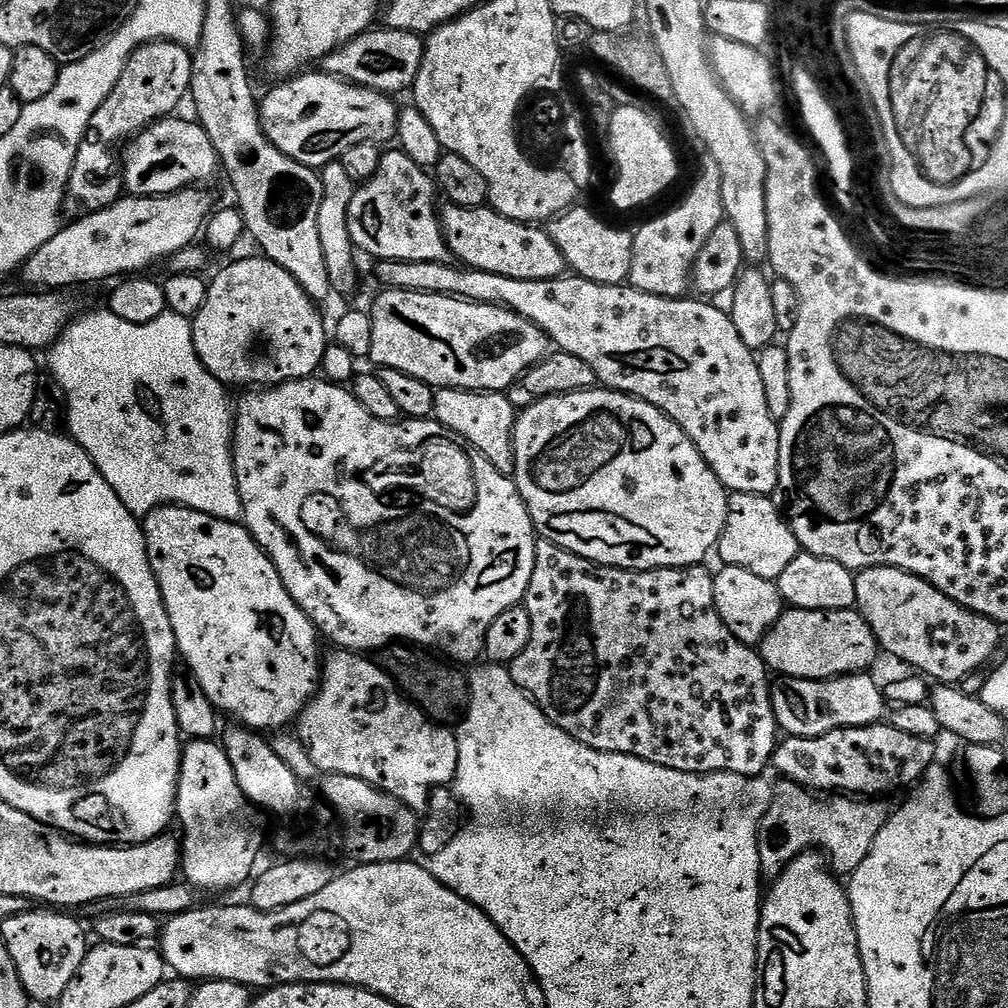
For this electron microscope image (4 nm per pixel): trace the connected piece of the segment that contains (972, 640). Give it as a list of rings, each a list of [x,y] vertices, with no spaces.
[[[874,566],[873,568],[862,568],[855,573],[856,577],[856,606],[855,611],[859,612],[860,617],[868,623],[870,630],[874,630],[876,640],[880,643],[881,649],[892,656],[897,656],[904,664],[909,664],[909,669],[915,670],[917,673],[923,674],[929,681],[939,682],[941,685],[959,685],[959,680],[964,680],[967,676],[972,676],[996,651],[1000,648],[1000,632],[1001,625],[995,624],[990,618],[980,616],[976,612],[966,610],[958,602],[954,602],[950,598],[946,598],[946,594],[942,594],[934,586],[930,586],[930,582],[926,582],[922,578],[918,578],[909,572],[903,572],[901,568],[887,568],[886,566]]]

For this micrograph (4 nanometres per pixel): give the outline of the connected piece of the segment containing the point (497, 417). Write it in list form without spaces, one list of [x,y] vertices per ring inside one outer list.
[[[442,388],[436,392],[434,419],[443,427],[450,429],[461,441],[475,446],[503,476],[512,476],[516,471],[516,451],[512,445],[512,431],[516,425],[517,409],[503,392],[466,392],[462,388]]]

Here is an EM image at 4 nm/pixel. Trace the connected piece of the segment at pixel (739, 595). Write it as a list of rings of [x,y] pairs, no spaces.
[[[733,564],[721,567],[721,569],[721,572],[717,571],[712,578],[714,582],[714,606],[718,610],[722,622],[726,622],[730,634],[734,634],[734,638],[738,638],[743,644],[759,645],[765,634],[774,626],[774,622],[778,622],[780,613],[786,608],[783,598],[780,597],[779,583],[766,578],[758,578],[758,574],[750,574],[750,570],[742,570]]]

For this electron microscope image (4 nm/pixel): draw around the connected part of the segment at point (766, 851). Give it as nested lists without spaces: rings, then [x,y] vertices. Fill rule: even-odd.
[[[788,782],[785,785],[781,792],[779,789],[773,795],[772,804],[761,818],[760,829],[756,835],[761,877],[778,877],[794,857],[809,850],[819,850],[837,877],[851,878],[854,870],[862,866],[866,854],[870,854],[870,846],[874,846],[874,838],[878,838],[882,826],[886,826],[890,808],[887,808],[885,801],[880,798],[853,798],[848,794],[832,794],[827,798],[818,798],[817,793],[798,784]]]

